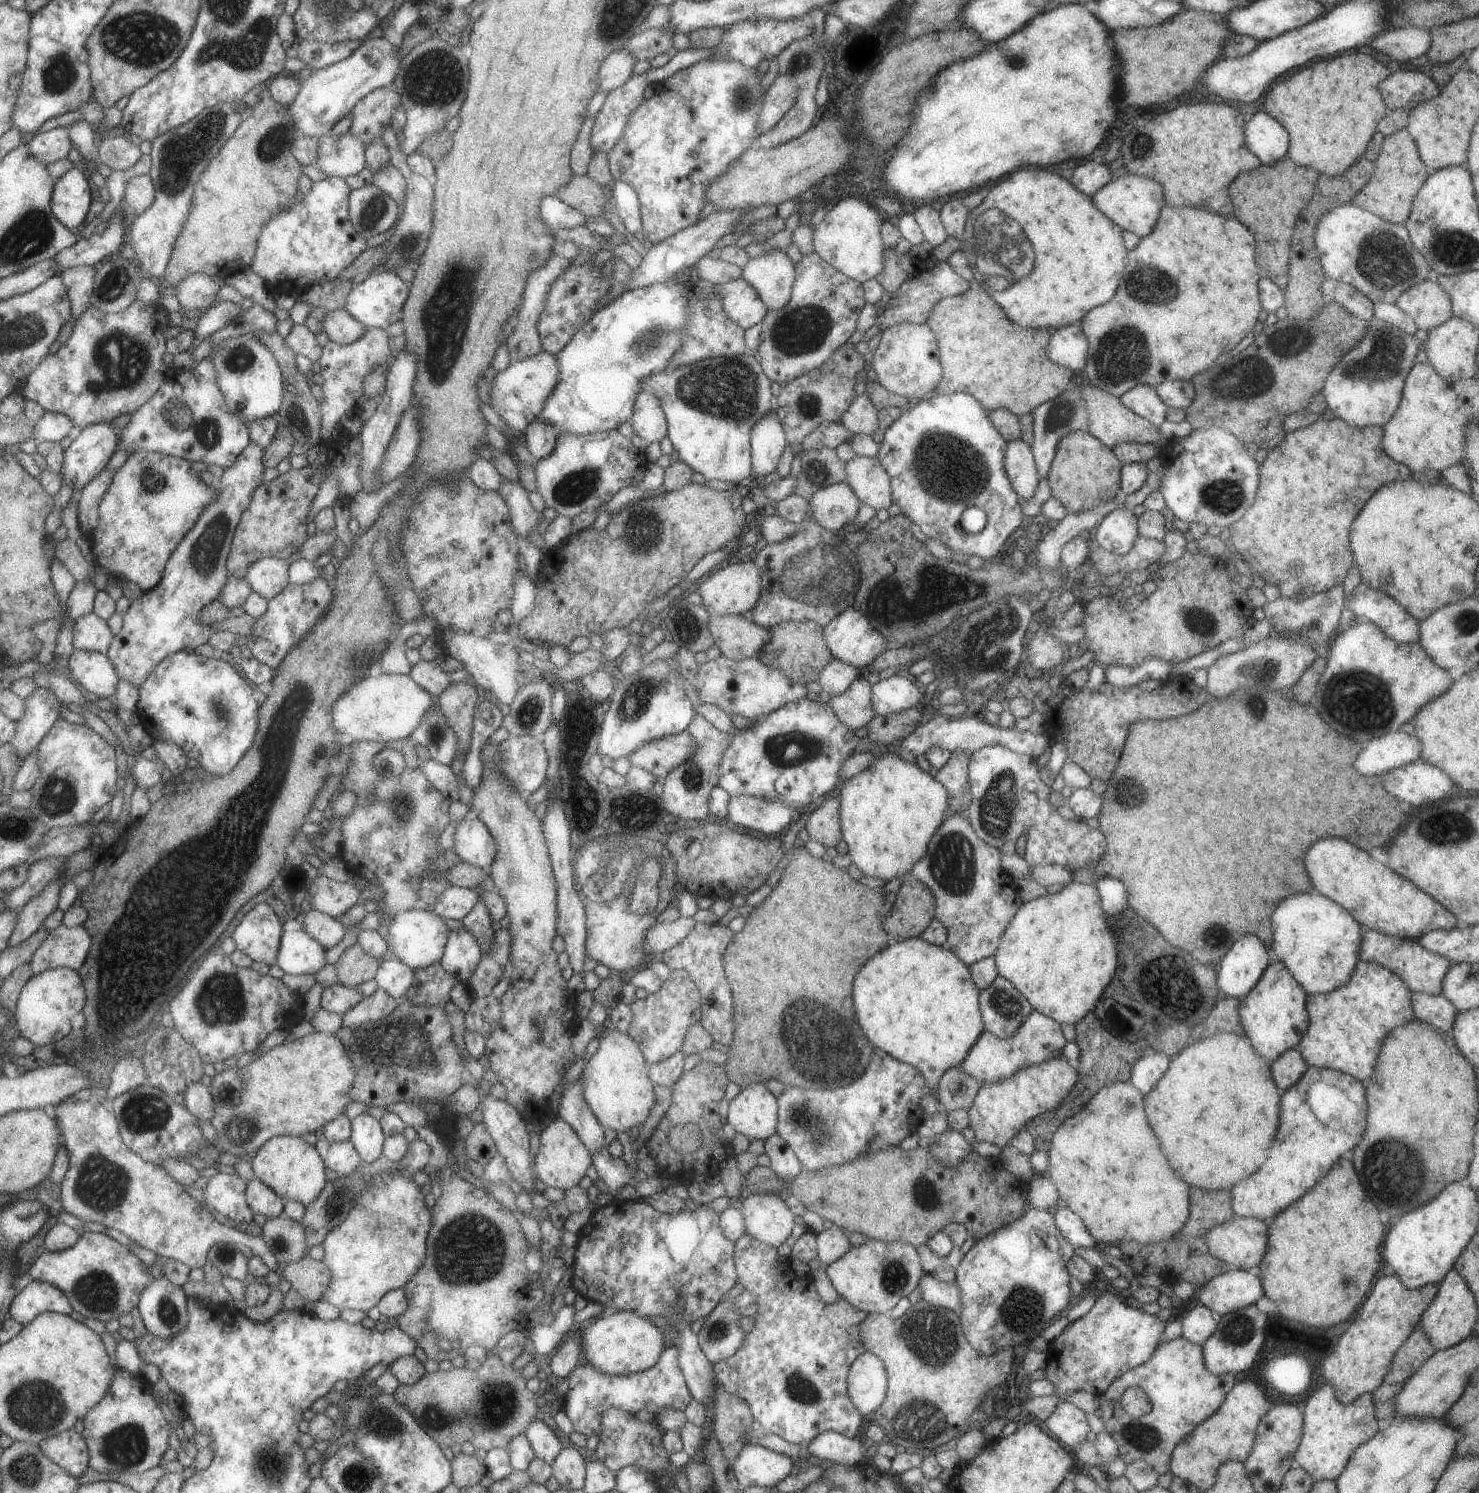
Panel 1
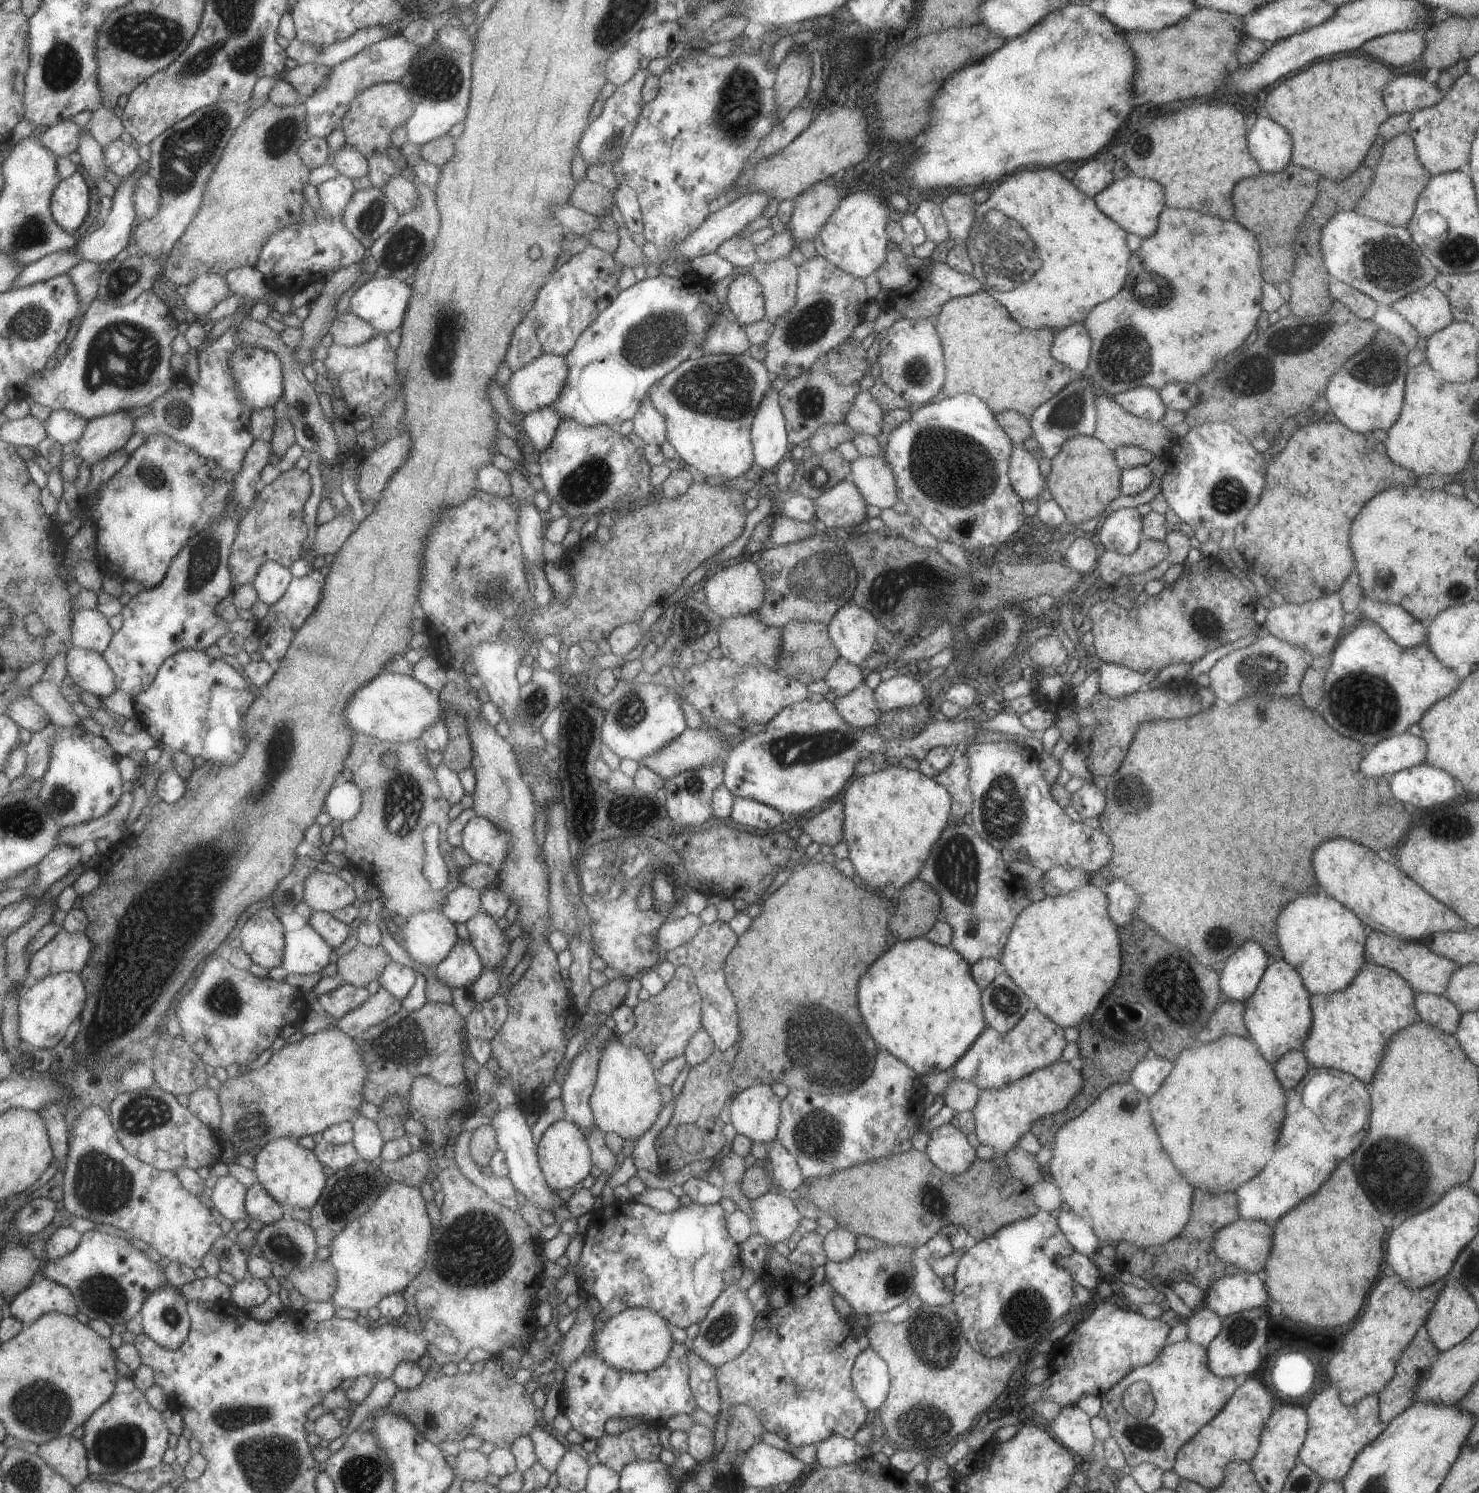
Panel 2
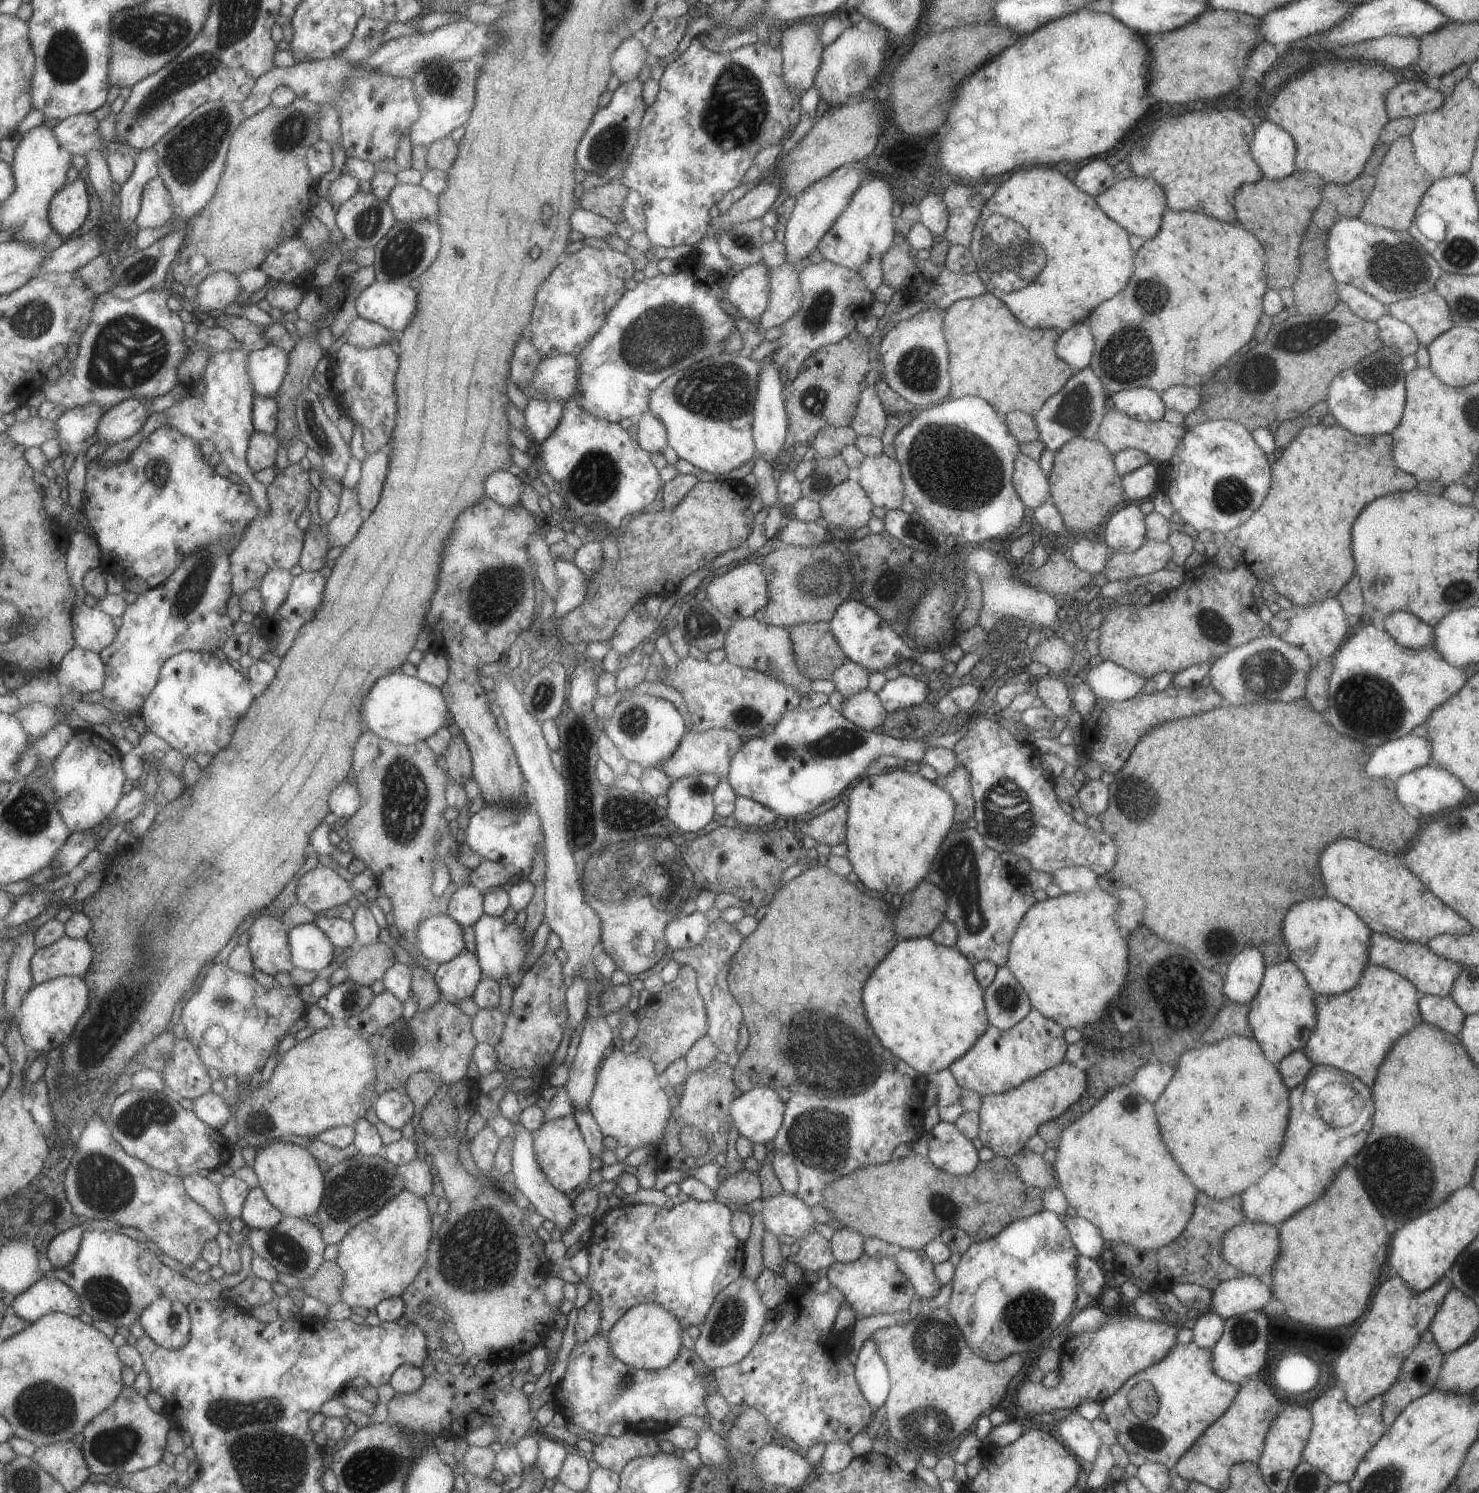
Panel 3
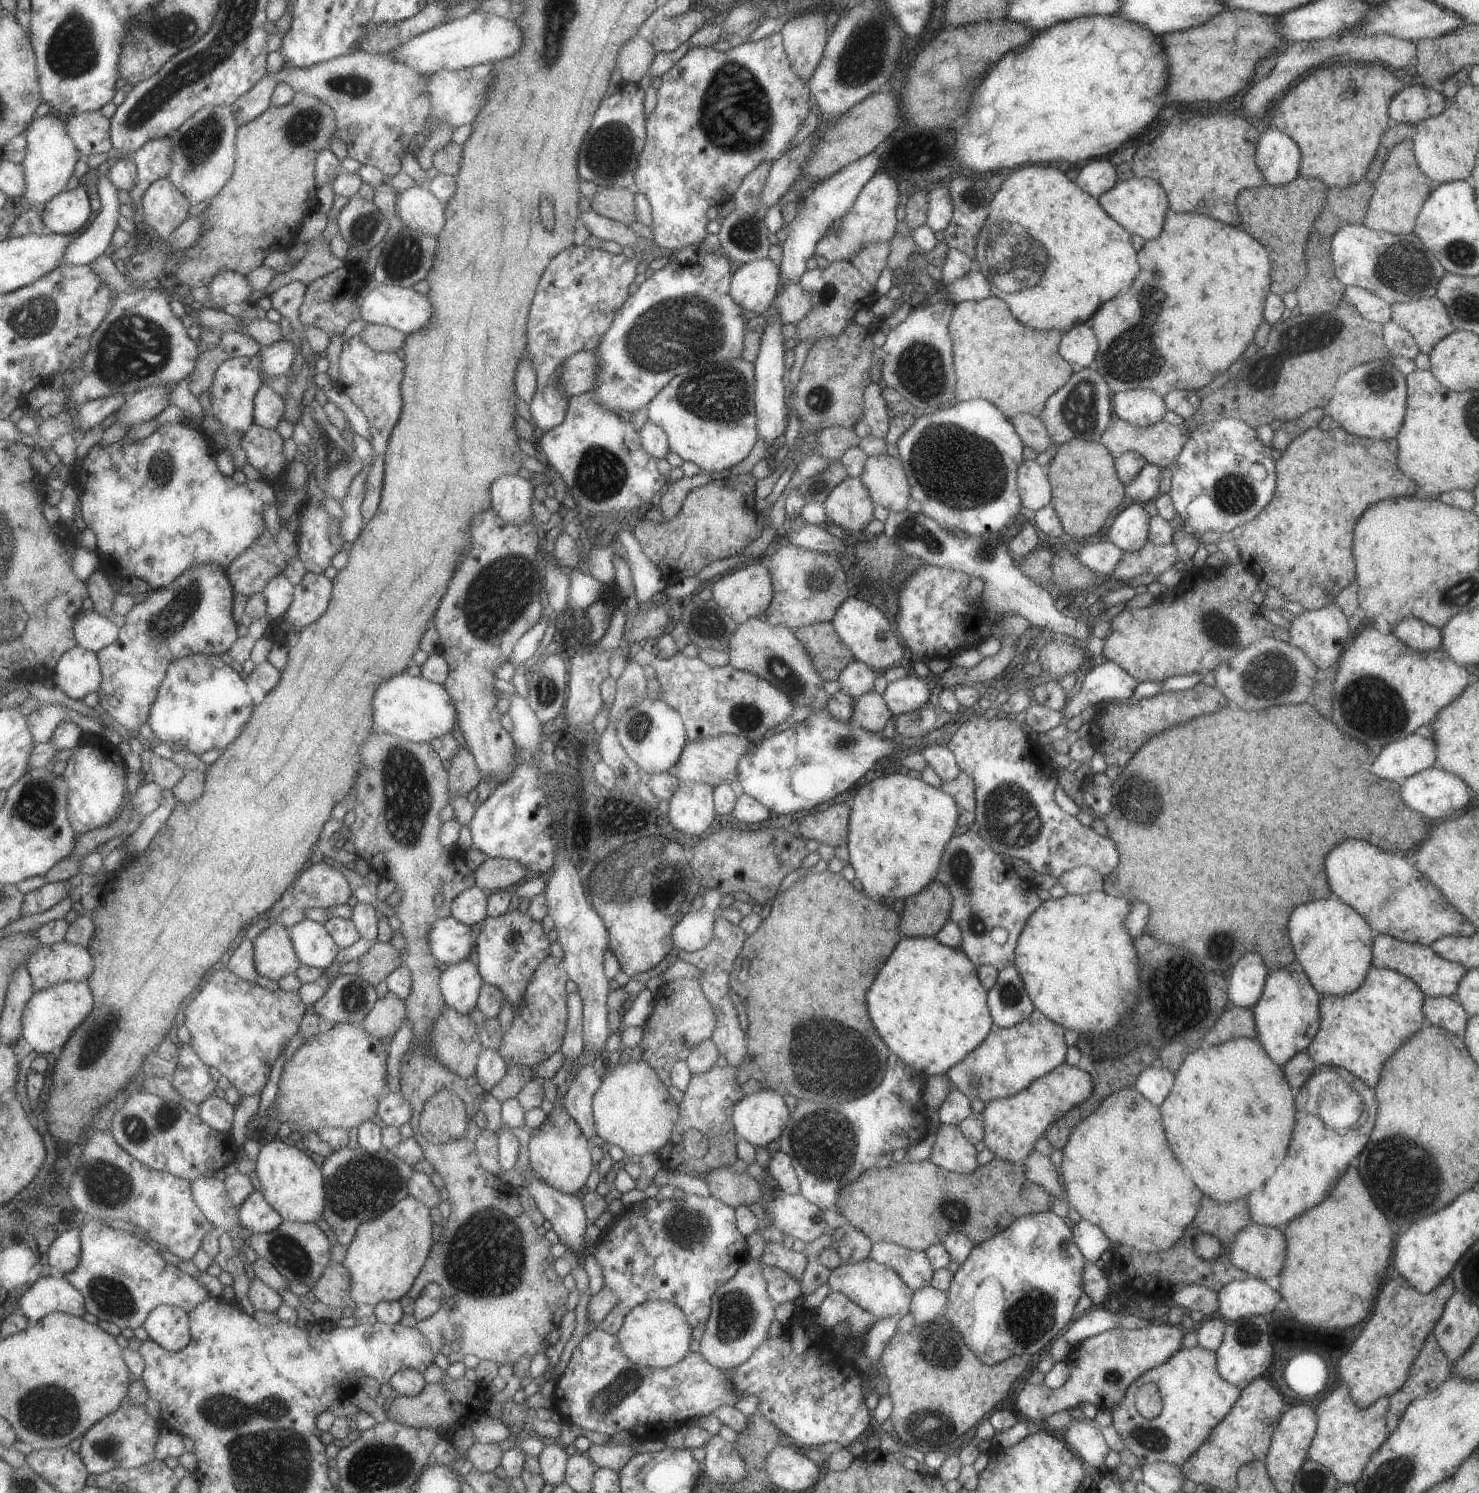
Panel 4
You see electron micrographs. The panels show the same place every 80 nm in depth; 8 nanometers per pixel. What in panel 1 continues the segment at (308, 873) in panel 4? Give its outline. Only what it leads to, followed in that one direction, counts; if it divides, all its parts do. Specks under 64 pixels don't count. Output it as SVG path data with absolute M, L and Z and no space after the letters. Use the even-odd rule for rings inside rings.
M317 875L309 885L309 902L312 908L336 918L357 902L359 891L352 883L342 883Z

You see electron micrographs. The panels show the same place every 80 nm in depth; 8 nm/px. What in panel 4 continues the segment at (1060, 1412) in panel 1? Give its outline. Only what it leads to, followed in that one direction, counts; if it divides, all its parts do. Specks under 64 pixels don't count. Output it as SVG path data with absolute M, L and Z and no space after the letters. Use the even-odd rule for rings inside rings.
M1072 1419L1065 1427L1064 1442L1083 1462L1103 1472L1104 1458L1109 1448L1099 1429L1085 1420Z

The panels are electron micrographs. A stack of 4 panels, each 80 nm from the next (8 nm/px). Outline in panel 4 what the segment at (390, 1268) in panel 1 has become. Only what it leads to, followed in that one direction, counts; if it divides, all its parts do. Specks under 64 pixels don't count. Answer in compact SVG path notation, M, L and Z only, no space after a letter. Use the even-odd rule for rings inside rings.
M409 1195L377 1218L358 1225L354 1239L349 1243L346 1255L341 1262L350 1272L350 1298L355 1302L355 1306L362 1304L375 1306L381 1301L398 1301L411 1288L433 1243L431 1241L432 1223L430 1208Z

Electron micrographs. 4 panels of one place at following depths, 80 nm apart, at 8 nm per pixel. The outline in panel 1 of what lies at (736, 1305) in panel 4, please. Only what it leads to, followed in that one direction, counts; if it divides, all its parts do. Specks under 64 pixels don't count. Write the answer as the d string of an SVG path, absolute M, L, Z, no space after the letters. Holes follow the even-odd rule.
M722 1297L706 1314L698 1331L698 1345L705 1358L715 1364L725 1361L742 1345L744 1334L739 1327L740 1316L734 1298Z

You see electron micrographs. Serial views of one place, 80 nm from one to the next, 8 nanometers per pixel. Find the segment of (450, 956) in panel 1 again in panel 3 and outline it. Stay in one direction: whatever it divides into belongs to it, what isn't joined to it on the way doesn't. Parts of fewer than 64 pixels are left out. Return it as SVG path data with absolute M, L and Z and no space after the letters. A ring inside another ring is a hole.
M467 949L454 959L441 963L432 975L441 996L454 1005L458 1005L460 1000L471 999L483 976L476 956Z

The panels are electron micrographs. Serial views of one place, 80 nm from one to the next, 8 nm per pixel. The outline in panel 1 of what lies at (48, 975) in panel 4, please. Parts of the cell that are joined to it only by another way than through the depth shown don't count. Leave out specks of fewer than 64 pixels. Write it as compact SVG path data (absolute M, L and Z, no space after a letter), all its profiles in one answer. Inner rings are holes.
M67 925L52 928L47 940L39 947L30 962L34 975L69 967L78 971L88 961L92 948L92 934L83 927Z

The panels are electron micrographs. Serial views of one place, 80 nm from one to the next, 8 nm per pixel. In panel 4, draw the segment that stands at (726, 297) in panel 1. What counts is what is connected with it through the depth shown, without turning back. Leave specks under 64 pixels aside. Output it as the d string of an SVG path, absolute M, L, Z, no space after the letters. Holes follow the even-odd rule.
M770 259L734 265L729 294L743 309L763 315L776 298L779 267Z

